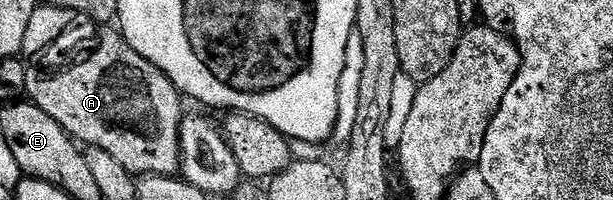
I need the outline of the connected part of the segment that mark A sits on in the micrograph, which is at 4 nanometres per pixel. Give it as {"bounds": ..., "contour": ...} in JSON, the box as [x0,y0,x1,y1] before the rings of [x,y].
{"bounds":[27,29,186,176],"contour":[[[101,29],[99,38],[96,51],[85,62],[73,61],[64,78],[56,78],[56,82],[32,82],[32,91],[27,97],[72,135],[77,143],[110,152],[110,156],[114,156],[114,160],[118,160],[118,164],[134,176],[175,175],[180,170],[180,123],[186,117],[184,106],[180,103],[180,91],[157,66],[130,48],[119,29]]]}

